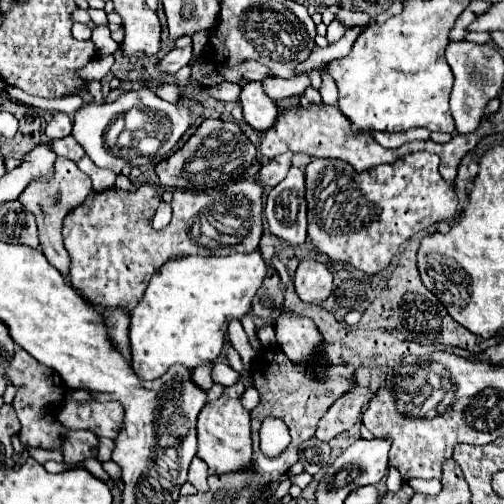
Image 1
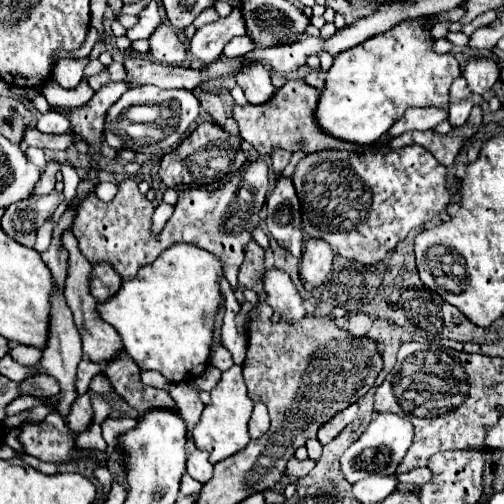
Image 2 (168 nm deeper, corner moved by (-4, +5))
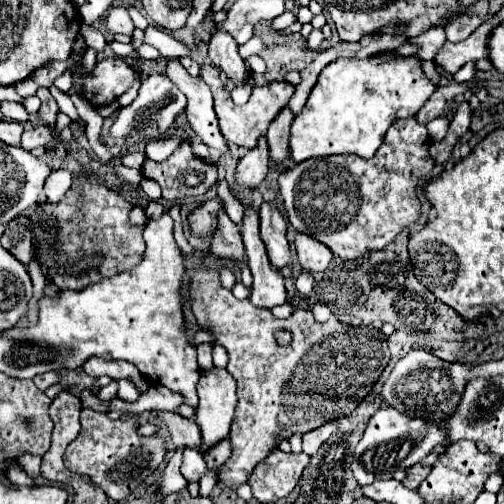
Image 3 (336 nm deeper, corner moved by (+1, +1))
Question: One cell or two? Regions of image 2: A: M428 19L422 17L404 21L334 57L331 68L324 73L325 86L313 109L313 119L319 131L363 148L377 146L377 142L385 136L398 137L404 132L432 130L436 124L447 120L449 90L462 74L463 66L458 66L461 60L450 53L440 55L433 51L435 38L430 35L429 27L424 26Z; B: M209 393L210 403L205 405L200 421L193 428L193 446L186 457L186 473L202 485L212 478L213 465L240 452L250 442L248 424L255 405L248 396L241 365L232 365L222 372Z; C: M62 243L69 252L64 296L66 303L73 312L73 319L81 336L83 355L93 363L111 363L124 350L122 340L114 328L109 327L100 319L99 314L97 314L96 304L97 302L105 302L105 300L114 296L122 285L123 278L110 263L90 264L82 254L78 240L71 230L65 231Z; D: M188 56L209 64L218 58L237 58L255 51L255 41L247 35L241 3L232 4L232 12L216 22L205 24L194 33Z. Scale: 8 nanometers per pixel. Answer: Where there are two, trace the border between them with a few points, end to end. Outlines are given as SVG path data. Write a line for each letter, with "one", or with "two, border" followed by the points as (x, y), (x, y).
A: two, border (446, 109), (441, 106), (410, 106), (387, 130), (386, 135)
B: two, border (193, 446), (204, 449), (208, 453), (208, 459), (212, 465)
C: two, border (93, 265), (88, 276), (88, 290), (97, 301)
D: two, border (246, 35), (235, 36), (223, 48), (223, 56)

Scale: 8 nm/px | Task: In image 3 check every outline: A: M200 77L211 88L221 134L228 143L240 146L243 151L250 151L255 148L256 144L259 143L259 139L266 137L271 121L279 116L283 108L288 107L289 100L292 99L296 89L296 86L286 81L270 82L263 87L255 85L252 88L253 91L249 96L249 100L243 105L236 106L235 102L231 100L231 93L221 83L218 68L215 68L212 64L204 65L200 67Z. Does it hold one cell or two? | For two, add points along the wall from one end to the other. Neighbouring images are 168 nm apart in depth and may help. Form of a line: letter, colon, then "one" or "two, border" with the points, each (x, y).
A: one

